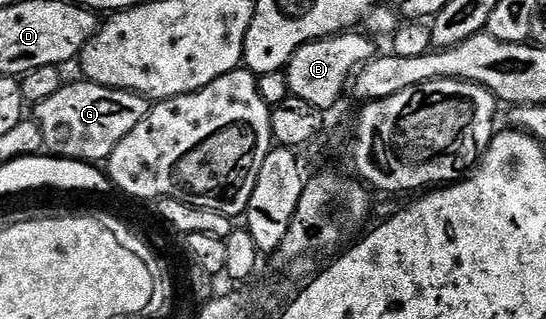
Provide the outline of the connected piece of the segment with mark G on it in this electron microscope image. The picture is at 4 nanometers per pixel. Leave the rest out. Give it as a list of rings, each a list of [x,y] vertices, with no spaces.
[[[90,81],[64,83],[49,101],[35,108],[34,122],[43,134],[43,146],[48,152],[61,153],[62,158],[80,161],[106,161],[125,137],[147,116],[149,103],[144,96],[119,87],[102,87]]]

